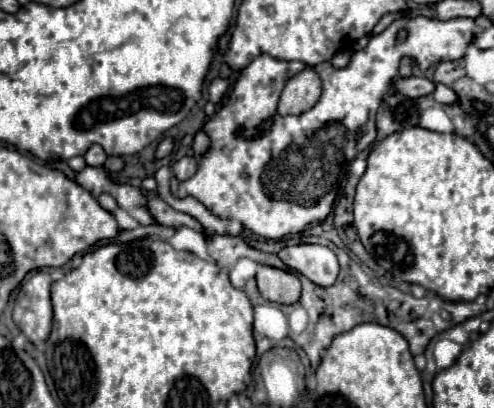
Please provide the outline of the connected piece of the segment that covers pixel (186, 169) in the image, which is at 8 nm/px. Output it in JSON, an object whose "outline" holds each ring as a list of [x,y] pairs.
{"outline":[[[185,156],[185,158],[177,160],[177,162],[171,166],[171,170],[173,170],[175,178],[181,182],[181,180],[187,180],[187,178],[191,178],[191,176],[197,172],[197,162],[195,162],[195,158],[189,158],[189,156]]]}

